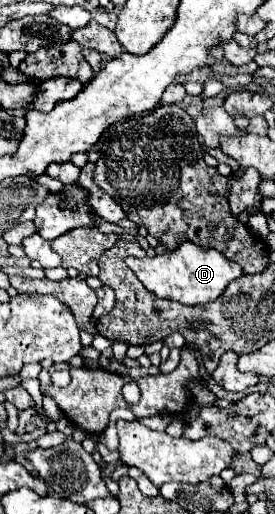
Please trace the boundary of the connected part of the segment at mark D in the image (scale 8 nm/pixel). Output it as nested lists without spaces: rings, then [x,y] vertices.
[[[184,241],[180,247],[174,251],[166,251],[162,255],[154,257],[126,257],[126,265],[136,273],[136,277],[148,287],[152,293],[156,293],[162,299],[178,301],[184,305],[204,305],[220,297],[220,293],[236,281],[238,277],[244,275],[242,267],[224,255],[220,255],[216,249],[204,249],[194,245],[192,241]]]

